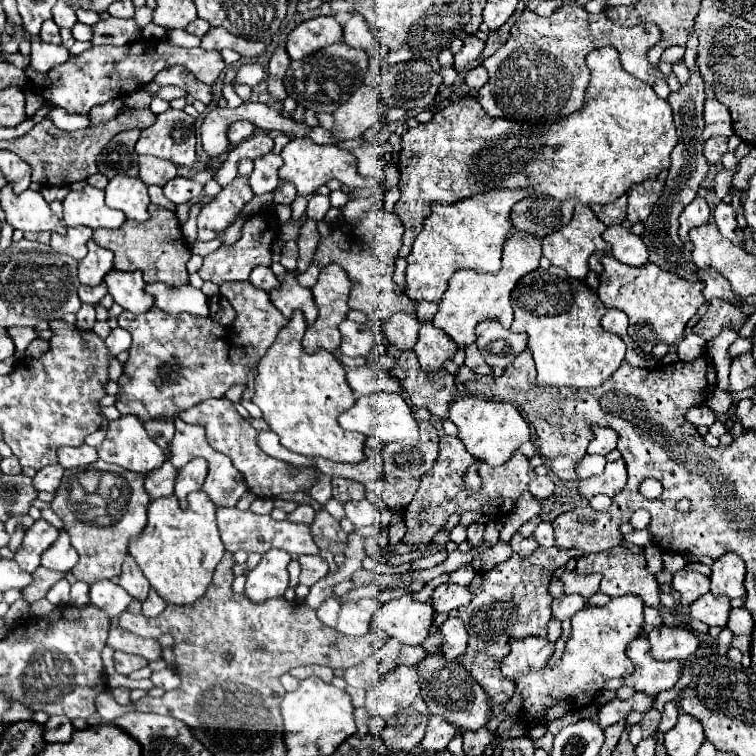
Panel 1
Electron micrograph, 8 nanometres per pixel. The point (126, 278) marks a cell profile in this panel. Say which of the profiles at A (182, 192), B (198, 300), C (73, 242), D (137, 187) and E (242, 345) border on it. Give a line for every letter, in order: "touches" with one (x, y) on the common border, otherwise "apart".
A: apart
B: touches (150, 294)
C: apart
D: apart
E: touches (138, 313)

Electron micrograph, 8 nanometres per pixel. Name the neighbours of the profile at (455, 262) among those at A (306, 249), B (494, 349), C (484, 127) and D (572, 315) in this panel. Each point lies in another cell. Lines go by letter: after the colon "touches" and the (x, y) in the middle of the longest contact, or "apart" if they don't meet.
A: apart
B: apart
C: touches (476, 195)
D: apart

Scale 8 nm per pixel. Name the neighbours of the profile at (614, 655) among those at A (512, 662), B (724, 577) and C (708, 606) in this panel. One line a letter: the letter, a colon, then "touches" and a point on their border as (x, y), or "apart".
A: touches (530, 669)
B: apart
C: apart

